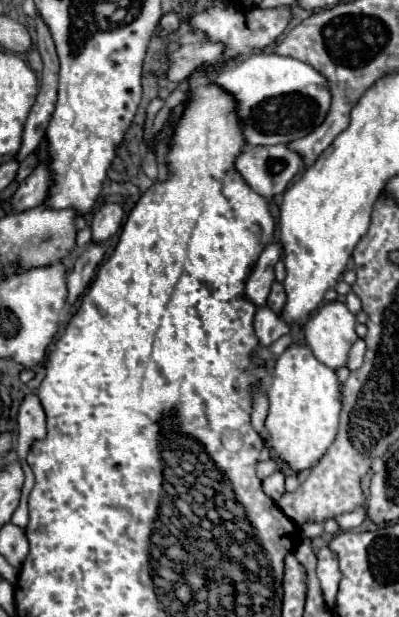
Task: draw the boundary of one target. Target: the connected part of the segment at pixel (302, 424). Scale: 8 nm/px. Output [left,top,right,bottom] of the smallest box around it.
[266,345,342,471]

